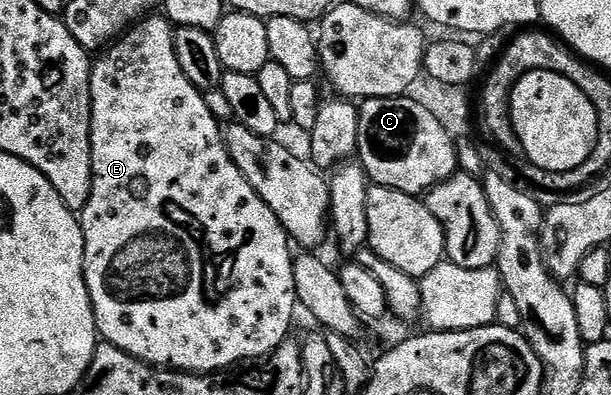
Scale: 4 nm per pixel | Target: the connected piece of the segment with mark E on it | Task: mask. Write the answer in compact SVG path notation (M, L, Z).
M145 16L143 19L135 22L119 40L109 44L95 58L92 66L92 190L90 191L90 199L86 203L86 207L79 214L78 220L80 230L84 233L84 278L86 279L88 294L92 300L92 310L96 316L96 328L99 336L107 344L126 351L131 357L137 357L139 361L144 361L147 365L175 369L186 373L211 375L221 371L231 370L233 367L239 366L236 365L239 361L248 361L244 363L259 362L261 359L271 355L281 343L289 340L291 333L288 332L292 329L292 316L298 313L298 302L296 300L296 288L294 287L294 267L292 266L294 253L288 250L288 245L290 246L288 233L282 227L280 220L274 215L274 211L270 211L270 207L266 207L266 203L262 203L262 199L256 194L254 187L250 187L250 183L246 183L242 171L238 171L238 167L230 159L230 155L224 146L224 134L222 132L221 122L216 122L216 117L212 114L212 109L208 106L208 101L204 97L207 96L201 90L196 89L194 83L190 83L190 79L186 79L182 67L178 67L178 55L174 51L174 26L168 20L167 16Z

